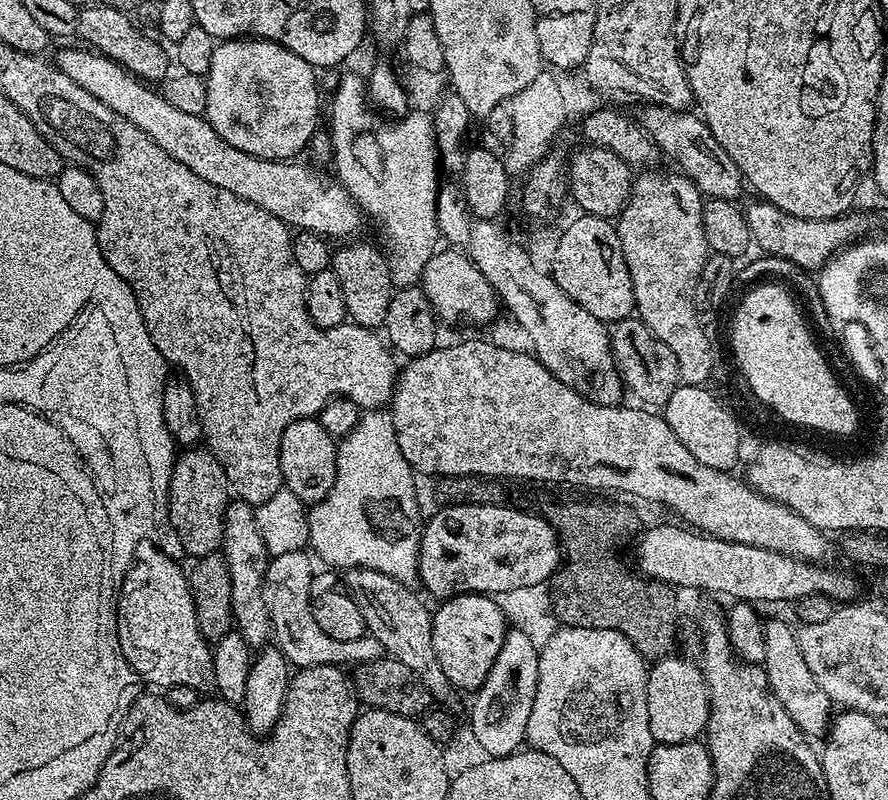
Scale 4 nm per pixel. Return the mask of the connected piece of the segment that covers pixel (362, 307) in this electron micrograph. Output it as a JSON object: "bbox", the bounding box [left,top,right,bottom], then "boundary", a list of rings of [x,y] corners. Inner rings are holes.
{"bbox":[330,242,394,330],"boundary":[[[344,242],[339,249],[333,251],[332,263],[330,265],[334,274],[338,274],[338,282],[342,286],[342,298],[346,298],[346,310],[348,320],[357,324],[359,328],[369,330],[380,330],[385,327],[387,322],[387,310],[390,308],[391,298],[394,293],[392,282],[392,271],[388,265],[388,257],[379,247],[375,248],[372,244],[352,244],[356,242]]]}

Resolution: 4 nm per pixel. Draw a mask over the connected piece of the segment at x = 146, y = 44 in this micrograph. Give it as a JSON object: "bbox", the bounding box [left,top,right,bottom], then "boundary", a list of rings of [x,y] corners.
{"bbox":[78,3,170,82],"boundary":[[[89,3],[85,8],[79,9],[79,14],[78,36],[79,39],[85,40],[81,40],[85,45],[91,46],[104,56],[109,56],[114,62],[121,64],[127,72],[134,73],[137,78],[145,82],[156,82],[152,80],[160,80],[167,74],[170,56],[169,53],[168,56],[164,53],[165,45],[159,39],[156,41],[143,36],[139,32],[141,29],[137,27],[133,17],[127,11],[110,6],[94,6]]]}

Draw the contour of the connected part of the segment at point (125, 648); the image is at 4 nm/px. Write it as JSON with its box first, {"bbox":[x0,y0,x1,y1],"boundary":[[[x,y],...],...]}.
{"bbox":[116,550,215,694],"boundary":[[[144,550],[139,567],[132,569],[124,588],[124,608],[116,610],[120,627],[116,637],[128,664],[140,668],[136,674],[141,681],[149,680],[160,690],[174,686],[190,686],[198,694],[215,689],[213,645],[202,638],[198,630],[198,614],[188,585],[188,572],[179,563],[169,564],[171,557]]]}

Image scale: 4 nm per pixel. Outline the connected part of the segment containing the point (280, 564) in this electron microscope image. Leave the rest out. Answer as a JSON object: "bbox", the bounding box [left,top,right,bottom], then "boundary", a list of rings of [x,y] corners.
{"bbox":[265,550,340,670],"boundary":[[[304,550],[275,556],[269,561],[268,573],[265,576],[267,587],[271,590],[268,609],[275,647],[288,660],[289,665],[298,670],[314,665],[340,666],[338,661],[332,660],[332,652],[328,652],[328,644],[332,644],[332,637],[326,634],[313,618],[310,582],[315,576],[316,568],[312,566],[311,559],[313,560],[313,557]]]}

